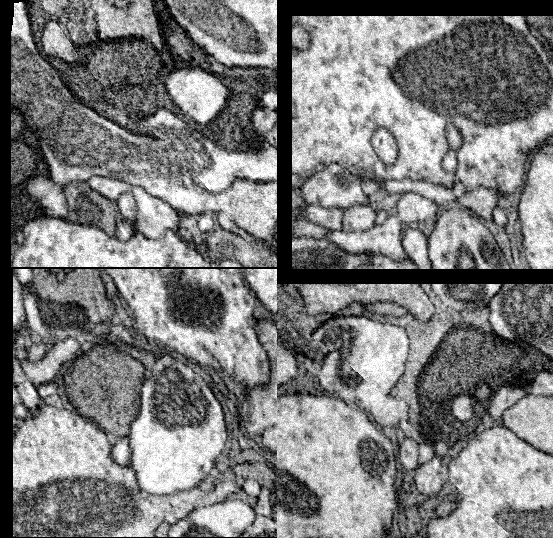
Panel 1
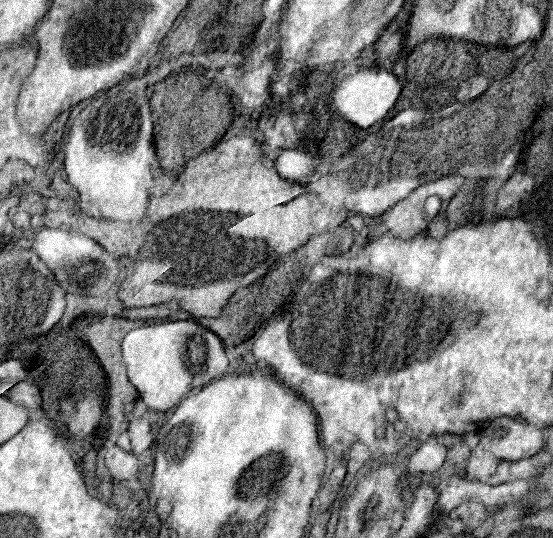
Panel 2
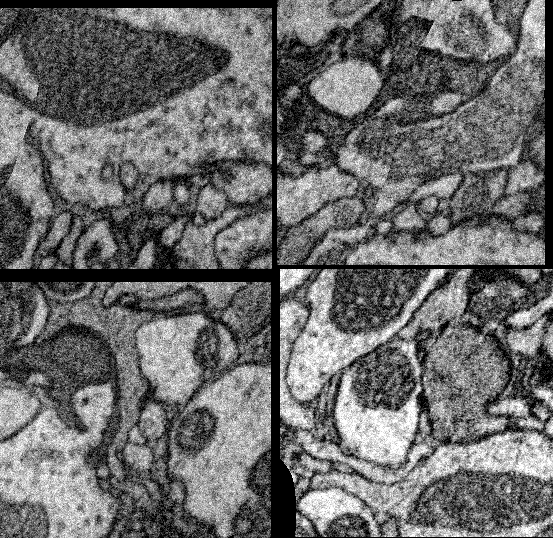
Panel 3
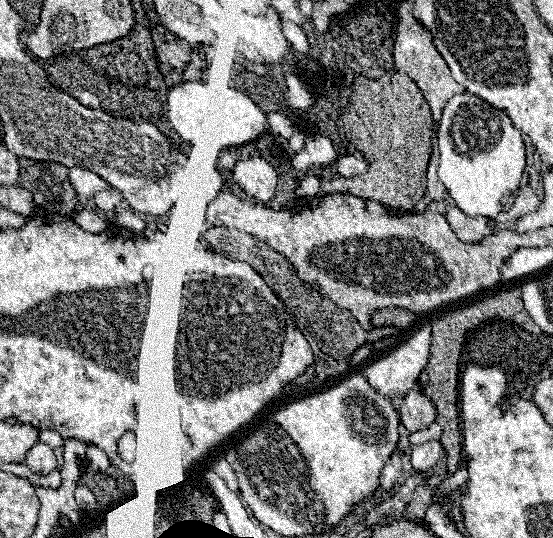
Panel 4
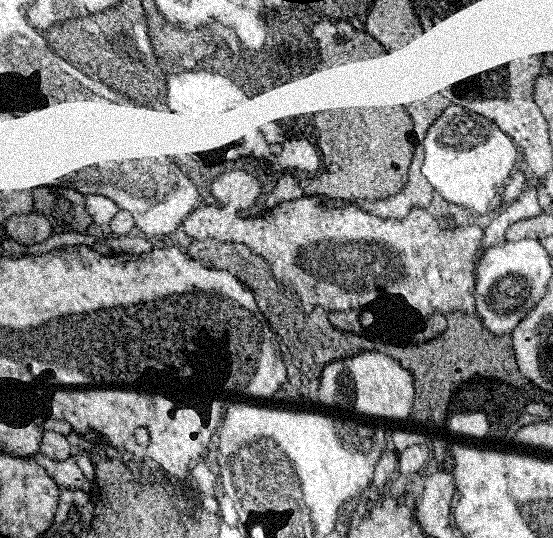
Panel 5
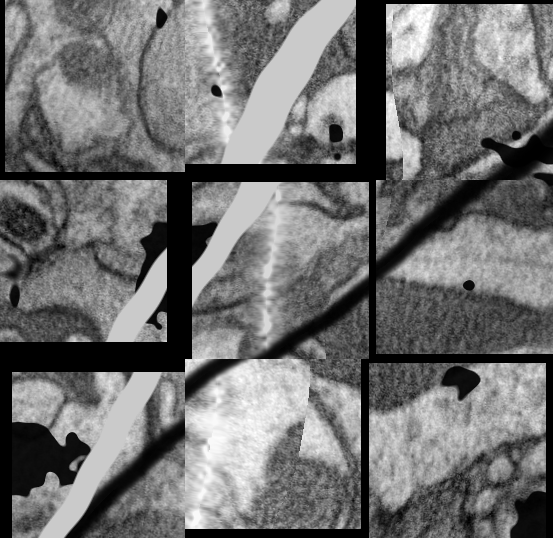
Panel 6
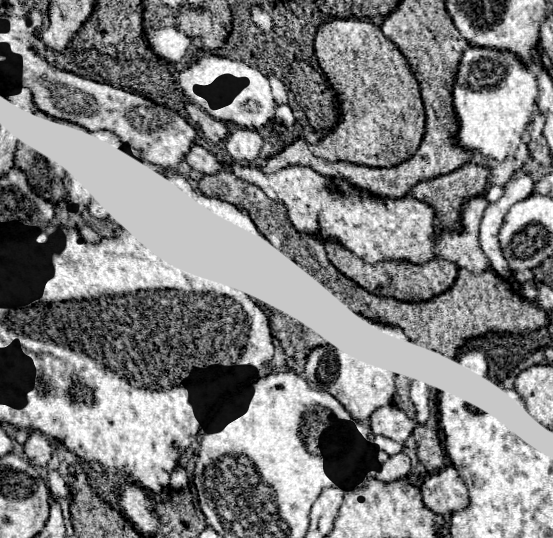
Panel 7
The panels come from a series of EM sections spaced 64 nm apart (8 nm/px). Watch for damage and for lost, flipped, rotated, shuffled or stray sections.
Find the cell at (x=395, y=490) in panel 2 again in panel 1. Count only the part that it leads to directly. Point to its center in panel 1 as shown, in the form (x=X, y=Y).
(x=457, y=230)

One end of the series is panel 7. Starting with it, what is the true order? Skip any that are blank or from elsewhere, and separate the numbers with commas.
7, 6, 5, 4, 3, 2, 1

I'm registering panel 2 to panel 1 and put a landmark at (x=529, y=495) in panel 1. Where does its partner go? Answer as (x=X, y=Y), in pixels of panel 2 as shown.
(x=1, y=498)

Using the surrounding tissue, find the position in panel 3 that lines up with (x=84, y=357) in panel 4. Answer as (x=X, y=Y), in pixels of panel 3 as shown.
(x=176, y=97)

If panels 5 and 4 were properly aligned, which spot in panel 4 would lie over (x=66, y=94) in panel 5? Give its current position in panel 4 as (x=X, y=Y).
(x=65, y=123)

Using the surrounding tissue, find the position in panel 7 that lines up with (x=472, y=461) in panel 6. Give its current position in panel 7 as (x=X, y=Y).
(x=68, y=443)

